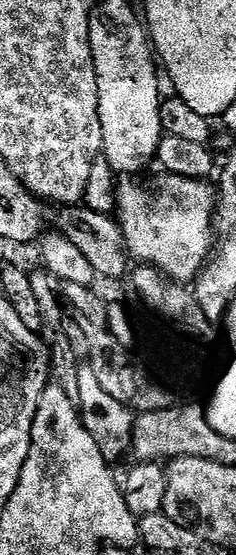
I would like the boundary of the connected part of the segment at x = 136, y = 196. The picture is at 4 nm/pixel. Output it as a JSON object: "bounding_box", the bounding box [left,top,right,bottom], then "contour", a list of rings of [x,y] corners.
{"bounding_box":[116,172,216,283],"contour":[[[163,172],[145,189],[138,179],[122,179],[117,182],[116,220],[126,240],[126,252],[135,262],[152,265],[175,283],[190,283],[211,256],[214,247],[214,212],[216,189],[209,180],[197,181],[184,175]]]}

